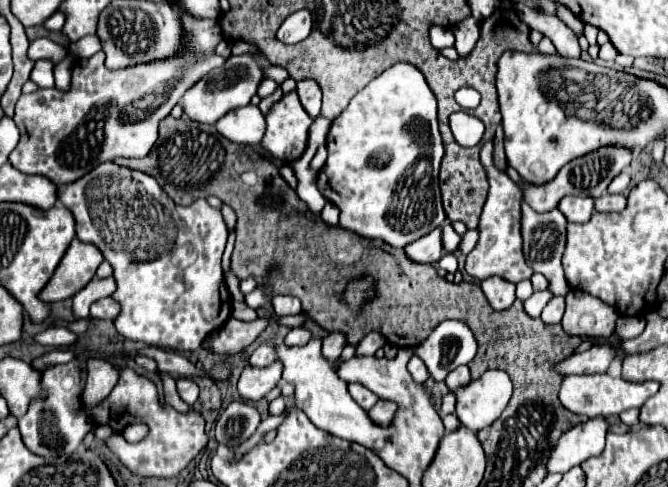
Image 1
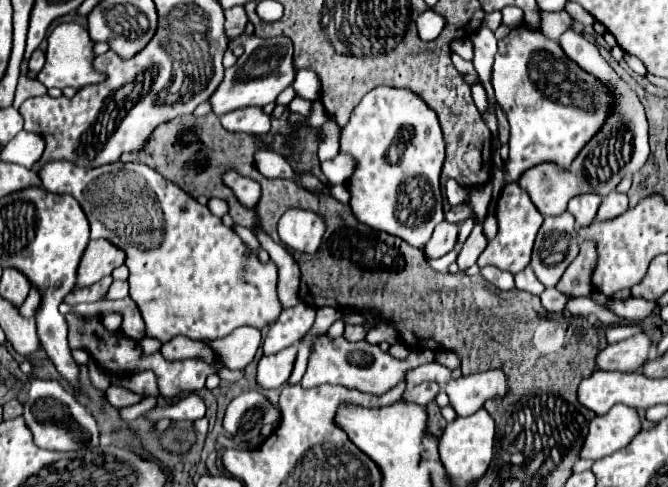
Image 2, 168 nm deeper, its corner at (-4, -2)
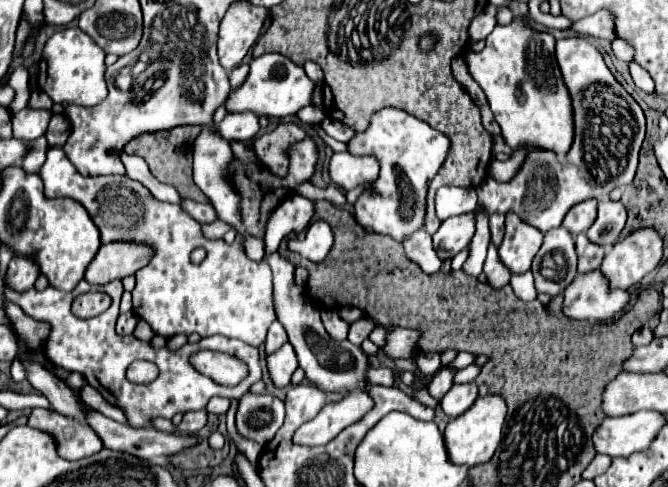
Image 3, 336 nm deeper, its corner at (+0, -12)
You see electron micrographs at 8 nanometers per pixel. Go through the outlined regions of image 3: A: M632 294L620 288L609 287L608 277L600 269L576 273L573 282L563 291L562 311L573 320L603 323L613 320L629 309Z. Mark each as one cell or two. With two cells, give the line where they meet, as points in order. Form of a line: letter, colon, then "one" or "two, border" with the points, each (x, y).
A: one

